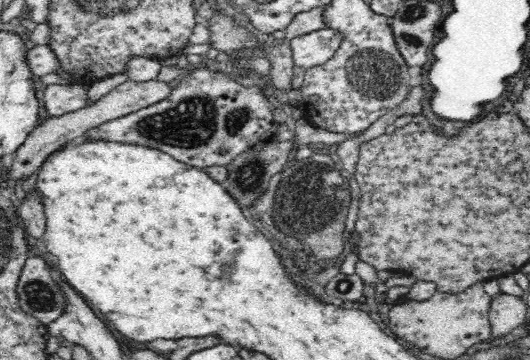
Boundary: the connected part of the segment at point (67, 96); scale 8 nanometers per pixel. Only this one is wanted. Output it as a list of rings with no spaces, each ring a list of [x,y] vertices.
[[[46,85],[42,89],[42,103],[50,118],[62,117],[86,108],[88,89],[83,87],[63,87],[63,85]]]

